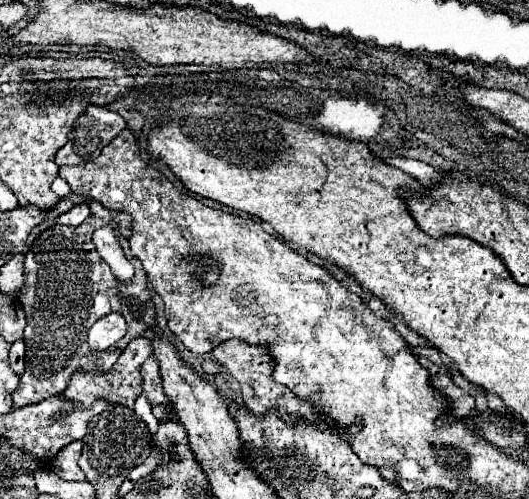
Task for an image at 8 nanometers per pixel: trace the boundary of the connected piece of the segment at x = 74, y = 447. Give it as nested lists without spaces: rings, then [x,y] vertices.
[[[73,441],[67,447],[63,447],[63,451],[59,451],[53,459],[53,471],[65,479],[65,481],[83,481],[85,475],[77,465],[77,459],[81,455],[81,447],[83,441]]]

